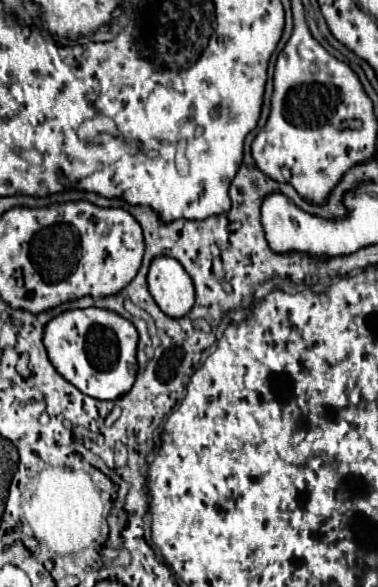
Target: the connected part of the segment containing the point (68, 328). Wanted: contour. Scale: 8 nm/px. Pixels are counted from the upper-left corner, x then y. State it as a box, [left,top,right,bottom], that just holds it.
[43,307,137,399]

